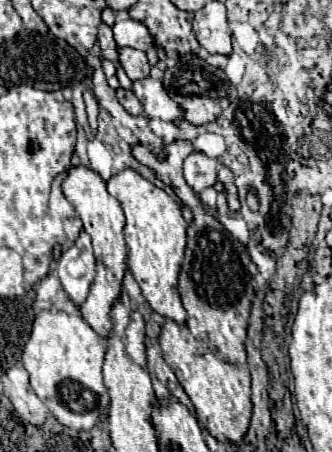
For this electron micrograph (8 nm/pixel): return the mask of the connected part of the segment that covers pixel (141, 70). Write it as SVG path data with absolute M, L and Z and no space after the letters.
M130 47L120 49L120 65L132 81L140 81L150 75L150 63L144 51L130 49Z

